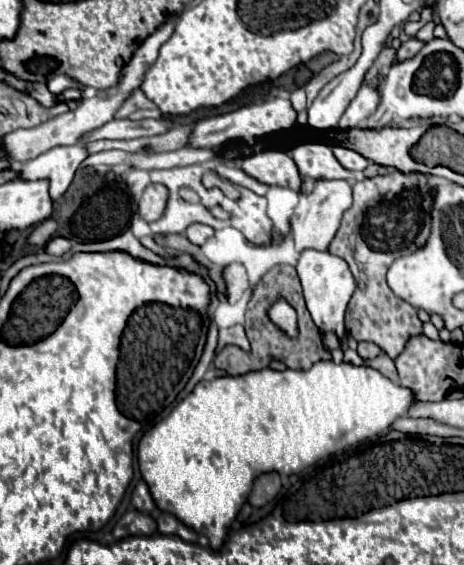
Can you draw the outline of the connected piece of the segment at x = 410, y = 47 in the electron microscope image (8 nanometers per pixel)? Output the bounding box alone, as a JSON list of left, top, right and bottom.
[394,38,424,62]

